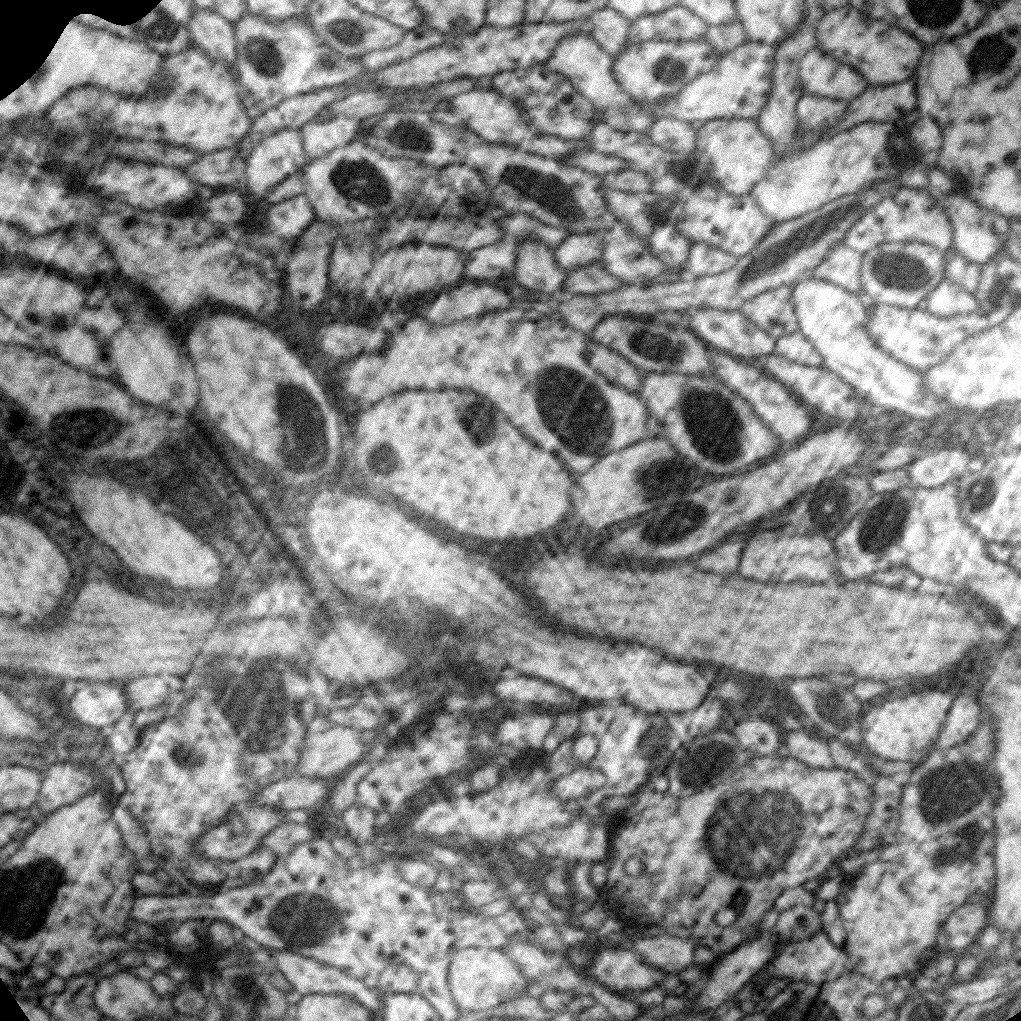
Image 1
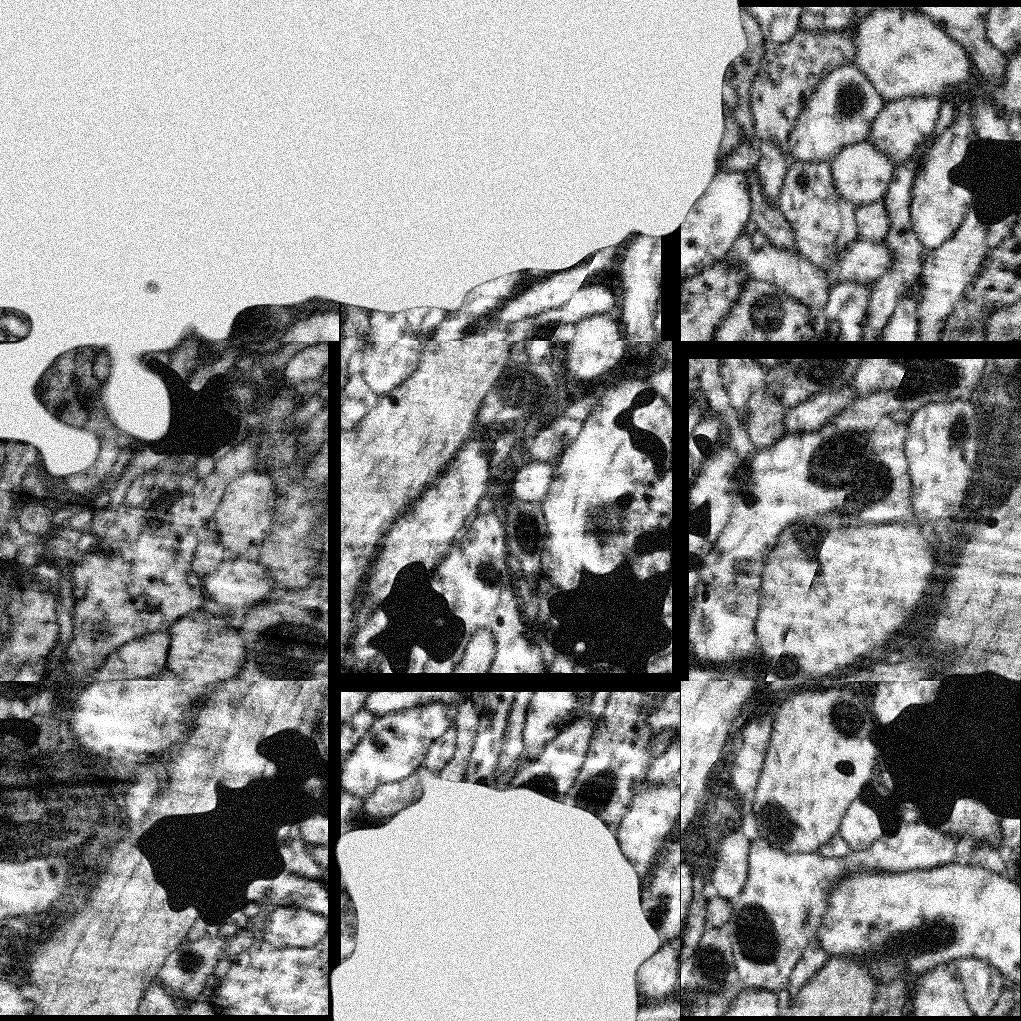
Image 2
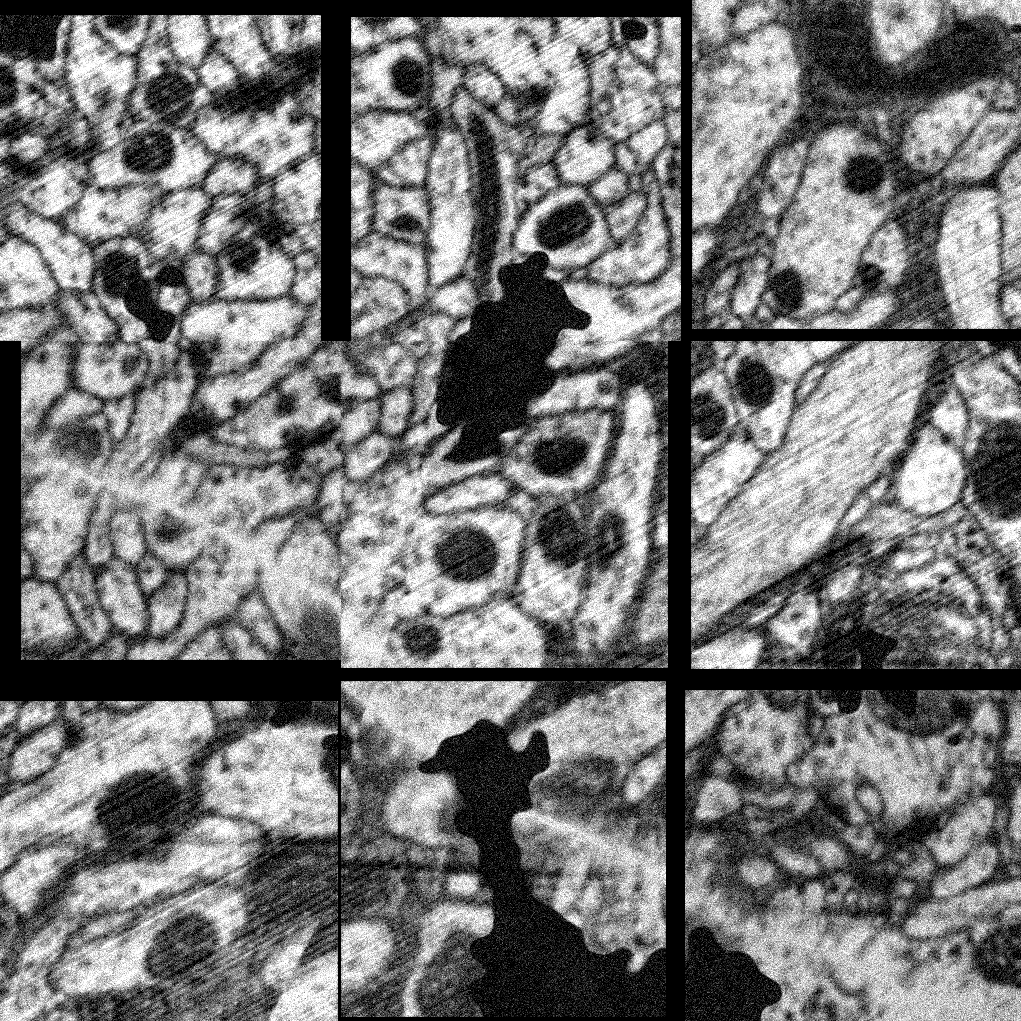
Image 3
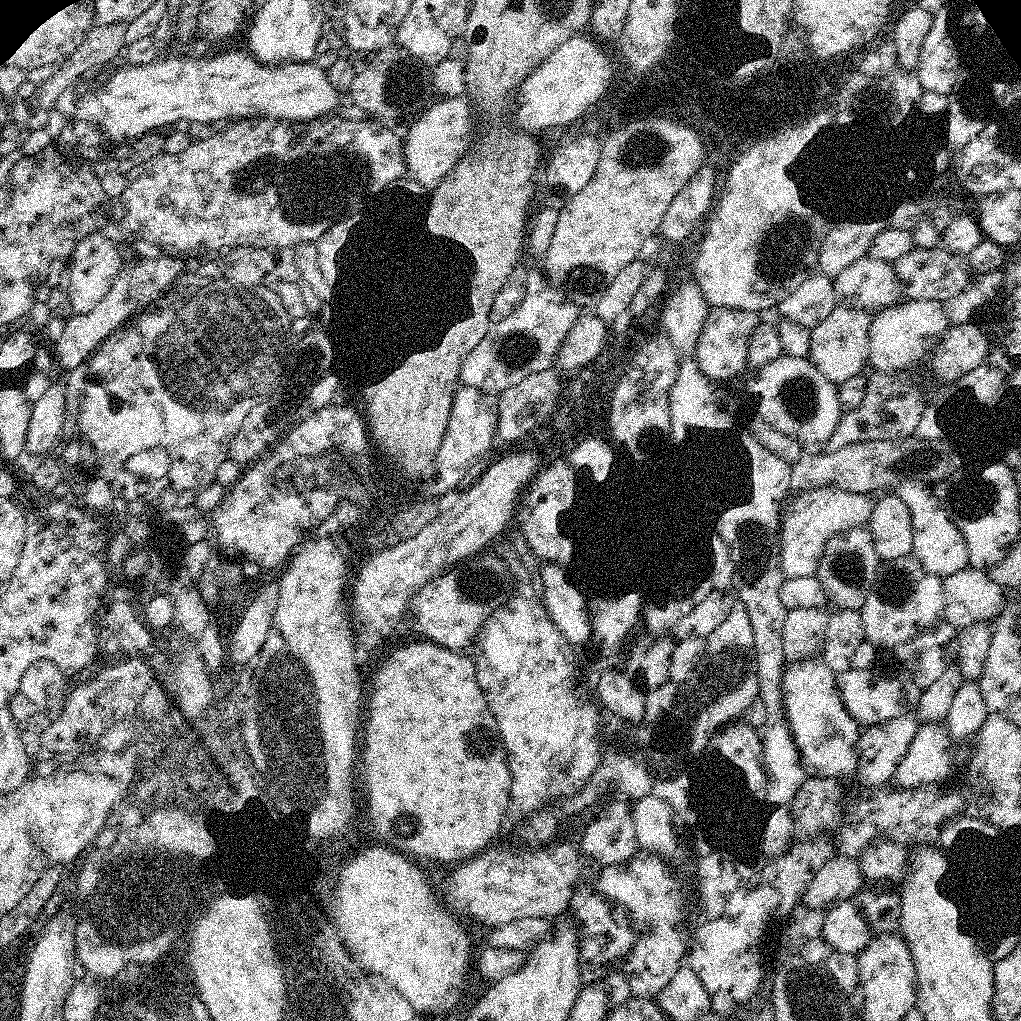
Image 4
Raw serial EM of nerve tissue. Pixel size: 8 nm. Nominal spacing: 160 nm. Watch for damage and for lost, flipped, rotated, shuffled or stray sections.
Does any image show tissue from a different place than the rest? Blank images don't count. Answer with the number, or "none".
none

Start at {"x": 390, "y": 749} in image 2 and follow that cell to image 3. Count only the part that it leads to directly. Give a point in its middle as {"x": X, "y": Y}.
{"x": 75, "y": 404}

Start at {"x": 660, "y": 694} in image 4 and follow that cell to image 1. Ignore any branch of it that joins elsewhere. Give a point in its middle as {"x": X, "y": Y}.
{"x": 574, "y": 251}

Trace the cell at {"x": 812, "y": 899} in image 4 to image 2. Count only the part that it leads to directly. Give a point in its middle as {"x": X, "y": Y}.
{"x": 799, "y": 279}

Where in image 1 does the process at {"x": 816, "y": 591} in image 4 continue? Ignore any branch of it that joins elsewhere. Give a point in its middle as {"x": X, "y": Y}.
{"x": 735, "y": 153}

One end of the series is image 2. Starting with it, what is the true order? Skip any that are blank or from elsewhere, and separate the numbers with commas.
2, 1, 3, 4

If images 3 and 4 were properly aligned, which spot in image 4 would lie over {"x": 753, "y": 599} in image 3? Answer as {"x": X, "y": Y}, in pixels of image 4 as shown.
{"x": 363, "y": 463}

